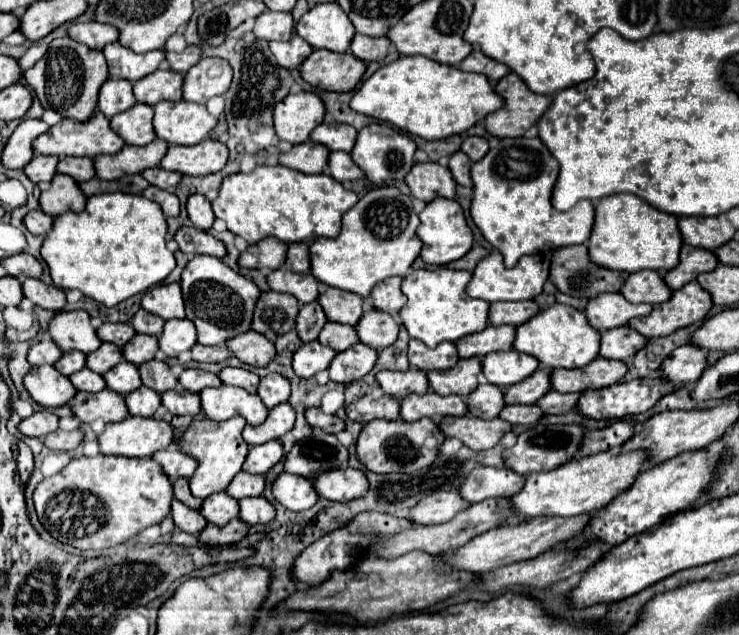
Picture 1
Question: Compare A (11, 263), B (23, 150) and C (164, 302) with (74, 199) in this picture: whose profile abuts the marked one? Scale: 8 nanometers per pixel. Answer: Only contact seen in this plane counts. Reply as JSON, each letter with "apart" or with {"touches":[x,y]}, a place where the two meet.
{"A":"apart","B":"apart","C":"apart"}

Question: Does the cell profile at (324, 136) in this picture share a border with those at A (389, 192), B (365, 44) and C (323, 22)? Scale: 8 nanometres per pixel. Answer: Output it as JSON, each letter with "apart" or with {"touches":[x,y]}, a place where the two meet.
{"A":"apart","B":"apart","C":"apart"}

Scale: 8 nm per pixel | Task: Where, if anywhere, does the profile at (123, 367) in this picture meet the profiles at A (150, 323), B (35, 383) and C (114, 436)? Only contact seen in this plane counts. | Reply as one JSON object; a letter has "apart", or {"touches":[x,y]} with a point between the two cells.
{"A":"apart","B":"apart","C":"apart"}

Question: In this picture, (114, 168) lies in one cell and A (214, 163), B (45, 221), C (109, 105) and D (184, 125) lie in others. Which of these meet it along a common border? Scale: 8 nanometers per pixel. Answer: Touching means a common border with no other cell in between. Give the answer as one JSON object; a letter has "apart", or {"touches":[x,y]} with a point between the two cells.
{"A":{"touches":[164,154]},"B":"apart","C":"apart","D":{"touches":[163,139]}}

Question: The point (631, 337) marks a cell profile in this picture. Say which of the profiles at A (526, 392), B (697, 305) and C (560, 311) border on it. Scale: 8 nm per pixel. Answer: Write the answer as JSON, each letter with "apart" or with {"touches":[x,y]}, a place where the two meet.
{"A":"apart","B":{"touches":[637,331]},"C":{"touches":[599,343]}}

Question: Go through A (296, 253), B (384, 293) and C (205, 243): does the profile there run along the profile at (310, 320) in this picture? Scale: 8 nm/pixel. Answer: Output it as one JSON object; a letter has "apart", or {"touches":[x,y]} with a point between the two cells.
{"A":"apart","B":"apart","C":"apart"}

